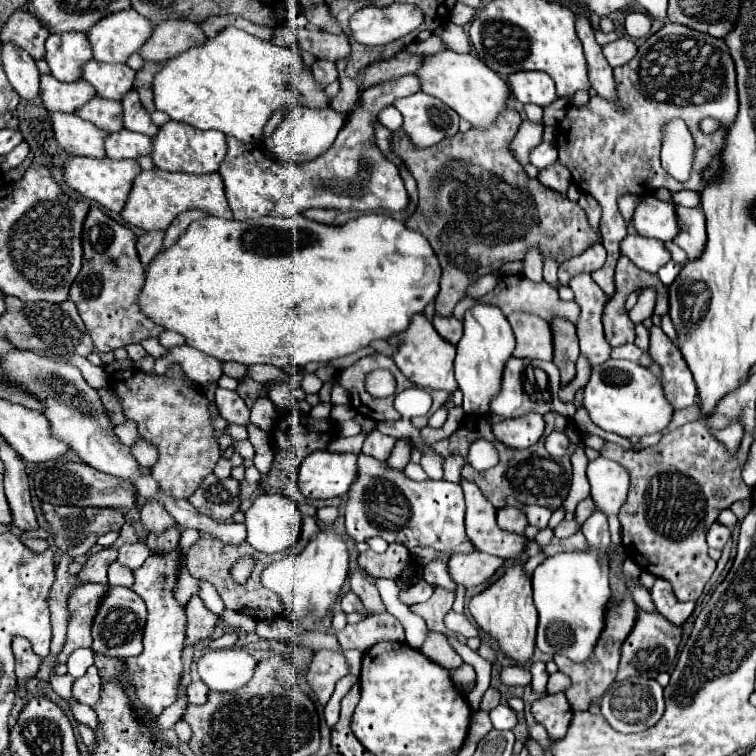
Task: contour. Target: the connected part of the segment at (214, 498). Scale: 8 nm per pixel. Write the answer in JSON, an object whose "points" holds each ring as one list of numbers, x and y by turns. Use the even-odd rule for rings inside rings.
{"points":[[208,475,188,501,196,507,198,513,216,521,228,521,240,507,238,481,232,477,218,479,216,475]]}

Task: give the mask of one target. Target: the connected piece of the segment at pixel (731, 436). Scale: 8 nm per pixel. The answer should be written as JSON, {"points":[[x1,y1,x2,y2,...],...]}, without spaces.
{"points":[[730,423,724,431,714,431,714,435,718,435,716,439,720,439,730,451,734,451,742,439,742,425,740,423]]}

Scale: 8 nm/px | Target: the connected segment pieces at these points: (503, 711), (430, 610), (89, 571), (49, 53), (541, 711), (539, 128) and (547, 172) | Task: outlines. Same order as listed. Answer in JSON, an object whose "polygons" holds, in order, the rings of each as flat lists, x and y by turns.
{"polygons":[[[498,705,490,711,492,725,496,729,514,729,516,727,516,713,508,705]],[[436,587,434,589,434,595,426,603,412,607,412,613,420,615,428,623,428,629,454,635,454,637,460,639,460,643,466,643,466,637,462,637,460,633,452,633,452,631,448,631,444,627,444,615,452,609,452,603,454,603,454,593,450,593,448,589]],[[108,547,92,557,88,557,88,561,84,563,82,571,76,575,78,583,76,585,86,585,86,583,102,583,102,585,108,585,108,567,110,563,116,561,116,555,118,555,118,549,116,547]],[[56,33,46,39,44,59,52,77,60,81,76,81,80,79,82,65,92,59,92,49,84,33]],[[564,693,546,695,532,703,532,715,536,721,540,721,548,735,554,739,560,739,566,735,566,729,572,719,572,709]],[[522,121,516,137,510,143,510,151,512,155,526,165,528,163,528,153,530,149,534,149,534,145,542,143,542,131,544,131,544,123,534,123,534,121]],[[554,163,550,165,548,169,544,169,540,175,538,175,538,181,546,187,550,187,552,191,558,191,562,195,566,195,568,187,570,187,570,171,566,171,566,167,562,167,560,163]]]}

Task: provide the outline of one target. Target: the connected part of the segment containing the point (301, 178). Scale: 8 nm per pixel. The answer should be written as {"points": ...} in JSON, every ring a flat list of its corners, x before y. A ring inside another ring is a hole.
{"points":[[406,75,404,79,370,87,362,93,354,115,340,129,330,151,312,159,310,163,298,163,298,167,284,167,288,171,286,193,270,211,270,217,292,217,306,209,334,209,338,213,404,213,408,209,408,193,398,167,388,161,376,145,374,123,378,123,378,111,394,105,394,99,402,99,420,91,418,79]]}

